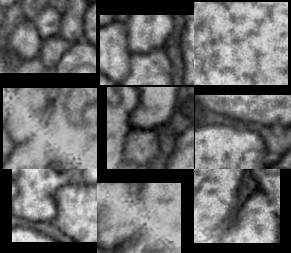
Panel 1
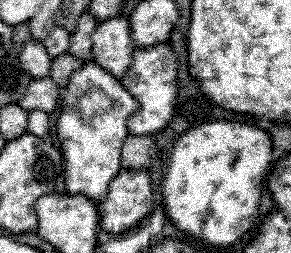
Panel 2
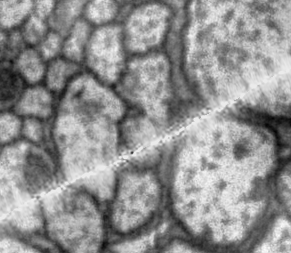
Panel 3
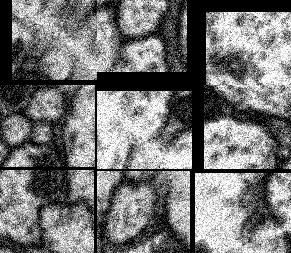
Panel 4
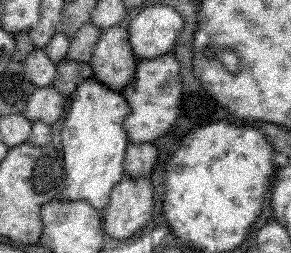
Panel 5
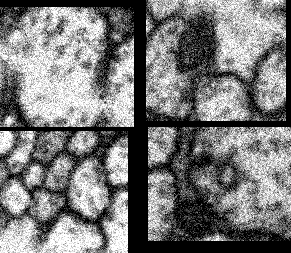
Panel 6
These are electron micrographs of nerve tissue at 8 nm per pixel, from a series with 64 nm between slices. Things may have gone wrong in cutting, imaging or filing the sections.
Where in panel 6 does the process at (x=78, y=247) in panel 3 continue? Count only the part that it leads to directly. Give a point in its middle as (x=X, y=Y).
(x=223, y=107)

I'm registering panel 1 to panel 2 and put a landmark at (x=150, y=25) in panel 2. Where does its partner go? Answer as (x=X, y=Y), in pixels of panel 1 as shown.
(x=146, y=34)

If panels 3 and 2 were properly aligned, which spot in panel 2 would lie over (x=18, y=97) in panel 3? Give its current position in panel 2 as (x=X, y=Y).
(x=25, y=94)

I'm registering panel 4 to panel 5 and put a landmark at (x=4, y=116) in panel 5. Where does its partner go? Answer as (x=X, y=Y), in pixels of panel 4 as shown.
(x=6, y=119)

